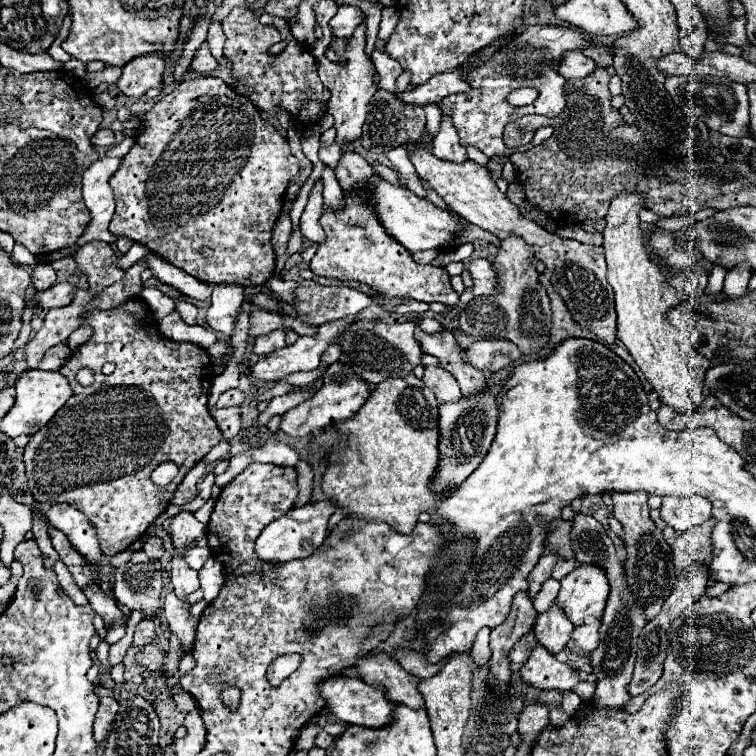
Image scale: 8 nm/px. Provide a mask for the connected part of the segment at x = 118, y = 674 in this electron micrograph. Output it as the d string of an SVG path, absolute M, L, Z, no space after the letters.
M119 663L115 666L113 666L110 670L110 675L111 678L113 679L114 683L115 683L115 688L113 688L113 692L115 694L119 694L123 684L124 684L124 664L123 663Z

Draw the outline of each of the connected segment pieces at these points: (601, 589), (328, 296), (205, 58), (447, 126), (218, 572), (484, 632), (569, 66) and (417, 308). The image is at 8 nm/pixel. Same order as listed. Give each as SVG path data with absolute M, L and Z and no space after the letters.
M578 564L562 578L556 602L564 608L572 624L578 626L588 614L602 616L608 592L608 578L600 566Z
M302 280L296 290L296 308L316 326L356 314L370 304L370 296L348 286L320 286L314 280Z
M203 43L196 51L192 62L191 68L201 74L208 74L217 69L218 63L210 54L210 50L206 43Z
M442 114L440 130L432 138L432 154L436 154L438 158L444 158L444 160L452 160L452 162L464 162L468 158L448 114Z
M208 558L198 574L200 574L200 586L204 590L204 600L210 604L218 596L218 590L224 584L224 566L220 566L216 558Z
M482 628L478 634L476 634L476 640L474 640L474 646L472 646L472 658L476 664L486 664L490 660L490 646L488 646L488 634L490 630L488 628Z
M568 50L568 54L564 56L564 62L560 62L560 76L568 78L584 78L588 76L592 70L596 68L596 62L586 58L580 50Z
M408 300L402 306L398 306L394 312L396 314L406 314L406 312L426 312L428 304L426 302L418 302L418 300Z

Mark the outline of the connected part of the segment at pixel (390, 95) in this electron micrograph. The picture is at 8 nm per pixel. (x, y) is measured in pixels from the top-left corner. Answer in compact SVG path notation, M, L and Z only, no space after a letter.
M378 88L376 94L372 96L372 102L368 104L368 118L362 126L362 146L370 148L374 144L382 144L394 148L408 142L420 142L424 138L424 126L426 126L426 116L422 106L404 104L394 92Z

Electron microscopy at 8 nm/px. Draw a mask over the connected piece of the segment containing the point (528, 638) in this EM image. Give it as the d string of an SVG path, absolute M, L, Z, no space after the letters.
M530 630L528 634L524 634L524 636L516 642L516 646L514 646L512 652L510 652L510 668L512 668L512 672L516 672L516 670L520 670L520 668L524 666L524 662L526 662L528 656L530 656L530 652L534 650L534 646L538 646L538 638L536 638L536 634Z

